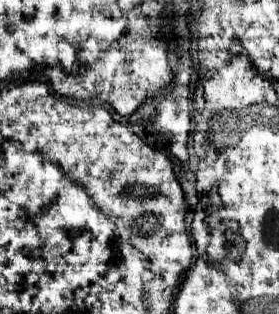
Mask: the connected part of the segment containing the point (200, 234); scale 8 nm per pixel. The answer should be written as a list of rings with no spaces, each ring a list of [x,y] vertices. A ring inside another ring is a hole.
[[[197,207],[194,210],[194,217],[191,223],[191,232],[195,244],[197,247],[207,247],[208,241],[210,241],[212,229],[202,220],[205,218],[205,209],[202,207]]]

